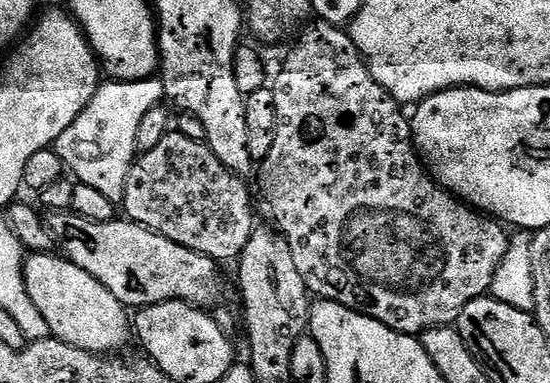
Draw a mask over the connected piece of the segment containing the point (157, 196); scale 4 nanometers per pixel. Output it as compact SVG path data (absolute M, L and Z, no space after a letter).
M170 132L155 144L155 148L138 153L127 176L123 214L128 221L151 228L159 232L159 236L167 236L167 240L175 240L175 244L183 248L191 248L219 264L232 263L240 258L243 248L247 248L247 240L251 240L255 229L253 198L245 182L248 181L242 175L226 168L205 142Z

